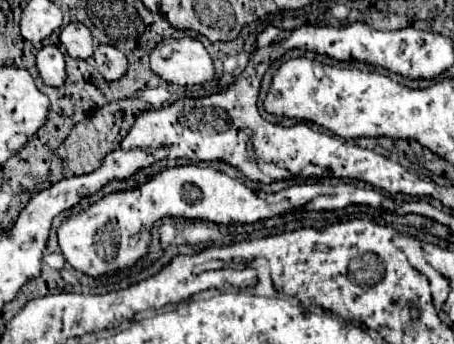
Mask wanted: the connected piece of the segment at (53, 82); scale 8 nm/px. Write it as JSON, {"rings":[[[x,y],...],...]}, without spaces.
{"rings":[[[45,45],[37,53],[37,71],[47,85],[51,85],[51,87],[63,85],[63,81],[65,81],[65,59],[63,59],[63,53],[59,51],[57,45]]]}

